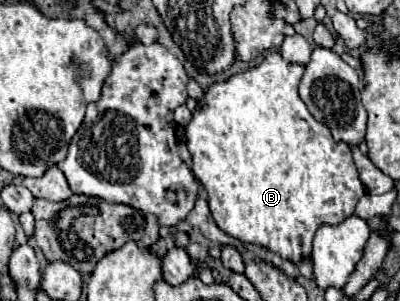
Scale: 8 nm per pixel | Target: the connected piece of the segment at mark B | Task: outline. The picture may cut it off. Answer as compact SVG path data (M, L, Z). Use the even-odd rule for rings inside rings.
M279 52L267 54L265 60L259 66L255 66L247 72L241 72L241 74L235 74L225 82L215 82L205 92L201 102L197 104L197 110L193 112L193 120L185 128L187 146L189 146L189 152L193 156L193 174L199 178L199 182L205 186L205 190L209 194L209 208L211 208L211 214L213 214L213 220L217 222L217 226L223 232L227 232L229 236L235 236L241 242L249 242L249 244L255 244L255 246L263 246L271 252L277 252L283 260L291 260L293 264L299 264L303 258L311 258L311 240L315 236L315 230L321 224L339 224L345 218L349 218L355 212L355 206L357 206L359 198L365 194L365 186L359 180L359 172L355 168L351 148L345 142L335 142L333 136L329 134L329 128L321 126L311 116L311 112L307 110L303 100L299 98L297 86L299 86L299 80L303 76L303 70L305 70L303 66L289 66L279 56Z

